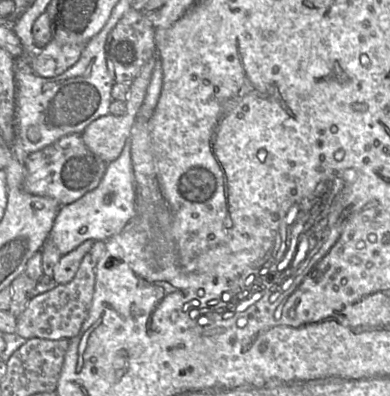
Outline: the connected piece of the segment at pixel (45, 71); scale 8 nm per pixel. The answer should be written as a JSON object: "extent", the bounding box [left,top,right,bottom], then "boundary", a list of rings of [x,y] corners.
{"extent":[29,40,83,77],"boundary":[[[51,40],[29,60],[29,67],[32,72],[41,77],[56,77],[79,60],[83,47],[61,45],[55,40]]]}

